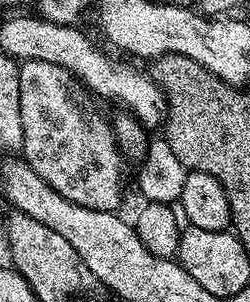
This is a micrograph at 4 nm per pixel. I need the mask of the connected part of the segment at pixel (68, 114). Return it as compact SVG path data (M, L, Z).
M27 60L21 64L25 70L25 76L47 76L50 78L50 90L52 95L52 116L41 116L41 84L33 80L33 88L29 88L29 100L25 100L25 88L19 88L19 114L25 112L23 124L23 158L63 198L75 202L79 206L87 206L91 210L103 210L104 212L117 212L121 204L121 160L123 153L113 136L112 127L101 120L92 120L85 116L83 109L77 105L73 92L69 89L70 73L65 69L55 66L51 62L39 62L38 60Z

